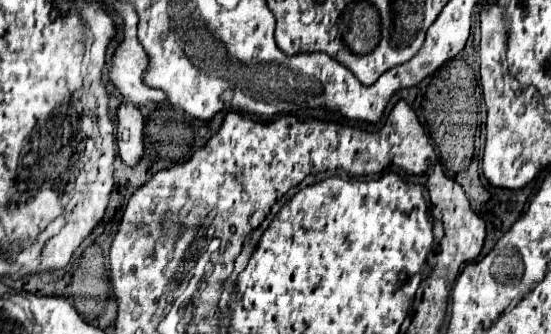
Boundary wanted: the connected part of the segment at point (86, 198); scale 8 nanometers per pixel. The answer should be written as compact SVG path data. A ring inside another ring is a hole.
M100 136L98 148L100 148L102 156L100 156L98 162L96 162L96 164L98 164L98 178L96 178L94 182L88 182L88 184L86 184L86 189L79 194L77 201L74 202L74 204L76 204L74 208L65 213L66 223L60 228L60 232L54 234L54 236L46 242L46 246L44 246L44 252L46 252L46 254L40 258L42 262L38 264L38 270L64 268L64 266L70 262L70 258L72 258L72 252L74 252L94 230L94 224L98 224L98 222L102 220L102 214L104 214L104 210L106 210L108 206L109 197L114 187L114 169L112 165L114 160L112 160L112 156L104 158L104 156L106 156L106 154L104 154L104 152L106 152L104 144L106 144L106 138Z

